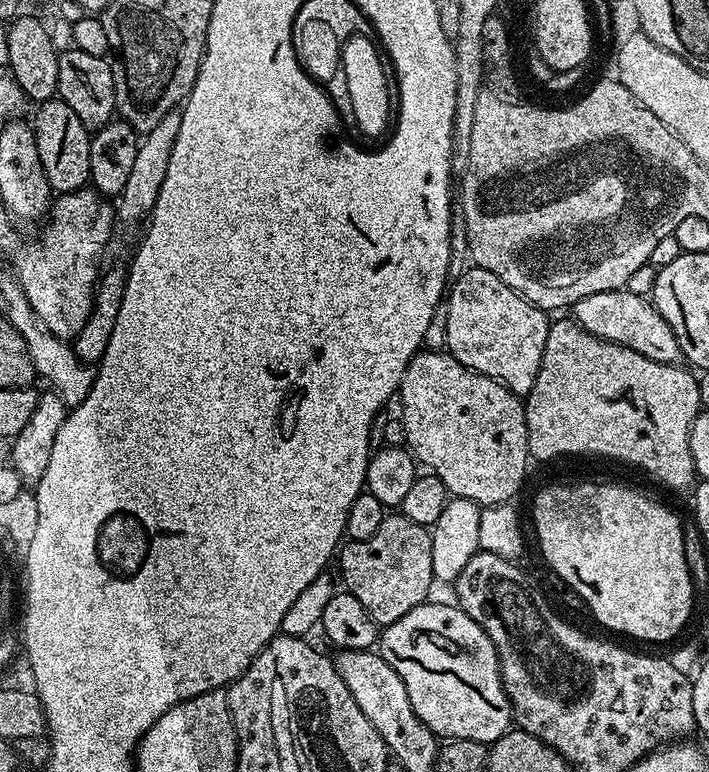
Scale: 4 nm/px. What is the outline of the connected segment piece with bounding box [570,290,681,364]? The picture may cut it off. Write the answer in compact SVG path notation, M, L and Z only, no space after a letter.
M629 290L590 294L590 298L582 298L570 309L571 319L579 324L582 330L594 334L603 340L626 346L646 358L654 358L654 362L674 364L681 359L678 338L674 338L674 330L670 324L658 314L651 299L639 296Z

